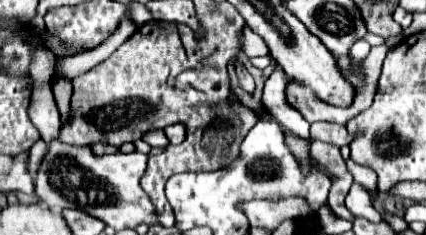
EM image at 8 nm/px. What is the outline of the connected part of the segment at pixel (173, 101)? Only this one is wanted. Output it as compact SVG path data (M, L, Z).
M148 21L138 27L130 41L122 43L106 61L92 67L88 73L72 79L70 123L60 127L58 139L70 145L110 143L112 129L186 123L188 135L182 145L172 145L160 155L148 159L148 169L142 175L142 189L150 197L156 215L166 215L164 185L174 173L182 171L216 171L224 169L240 153L240 143L256 123L252 109L244 105L224 105L224 91L214 87L208 99L194 85L182 85L176 67L176 23Z

